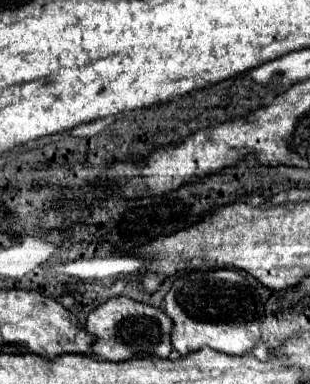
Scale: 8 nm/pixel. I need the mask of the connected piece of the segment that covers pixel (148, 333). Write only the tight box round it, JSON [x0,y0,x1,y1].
[85,297,173,361]

